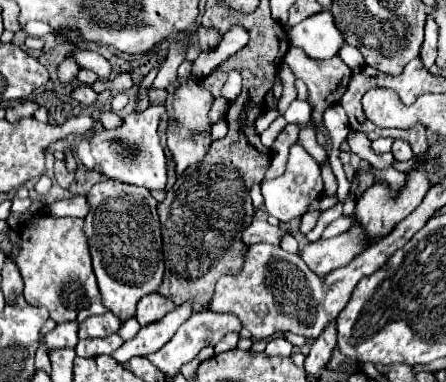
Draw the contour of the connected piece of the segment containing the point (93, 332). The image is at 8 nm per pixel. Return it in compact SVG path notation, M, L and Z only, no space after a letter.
M111 312L101 316L91 316L79 324L79 338L105 338L119 330L121 322Z

